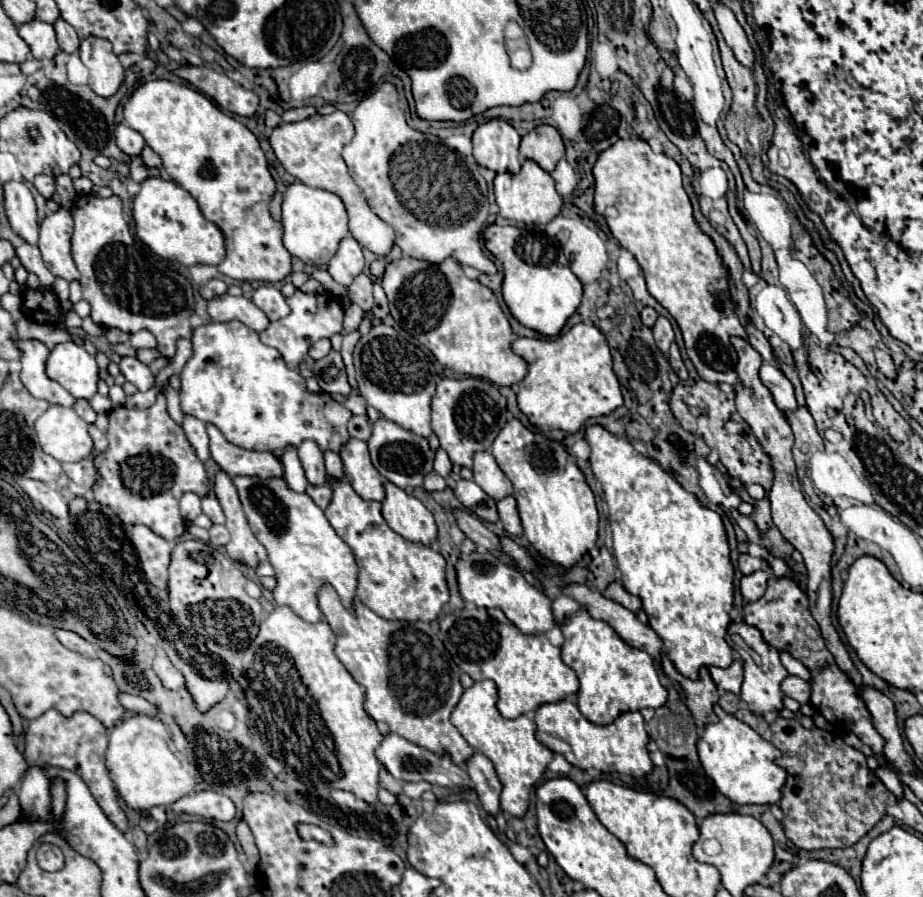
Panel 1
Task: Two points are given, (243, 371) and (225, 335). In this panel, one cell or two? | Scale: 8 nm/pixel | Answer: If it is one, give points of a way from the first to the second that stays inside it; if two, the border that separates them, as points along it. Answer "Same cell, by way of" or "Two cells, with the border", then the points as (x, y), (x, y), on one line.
Same cell, by way of (243, 351)

